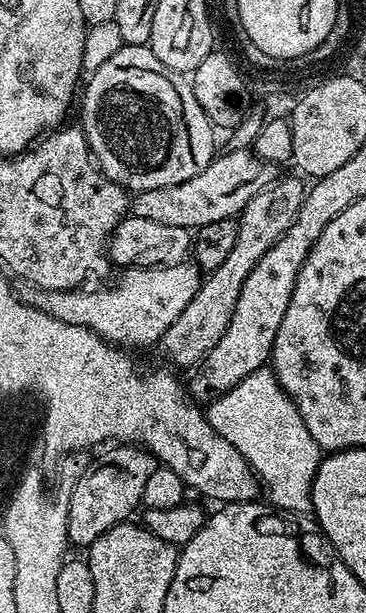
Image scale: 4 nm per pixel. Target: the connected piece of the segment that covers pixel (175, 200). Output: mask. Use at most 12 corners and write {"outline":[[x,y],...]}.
{"outline":[[230,148],[179,185],[138,192],[131,213],[199,230],[240,216],[276,164]]}

